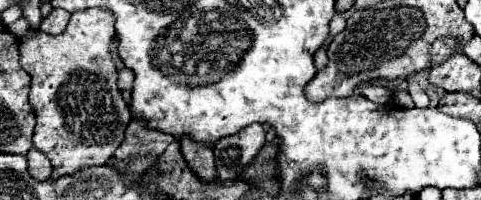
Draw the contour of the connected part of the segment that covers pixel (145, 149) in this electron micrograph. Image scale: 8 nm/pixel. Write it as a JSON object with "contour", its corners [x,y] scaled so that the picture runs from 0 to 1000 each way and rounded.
{"contour":[[[279,590],[262,640],[258,720],[241,750],[237,790],[274,800],[291,780],[328,780],[358,700],[362,690],[353,690],[353,670],[328,660],[324,640],[312,640],[299,600],[291,610],[291,590]]]}

